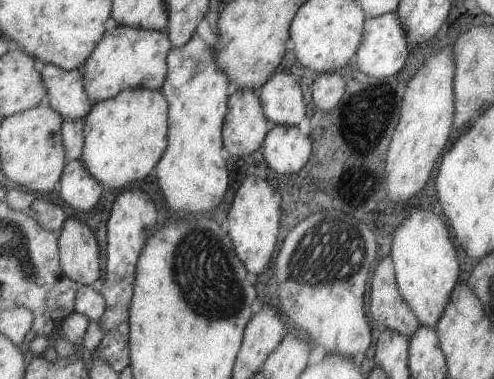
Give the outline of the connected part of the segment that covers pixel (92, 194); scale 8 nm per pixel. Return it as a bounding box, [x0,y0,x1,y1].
[58,157,105,211]

